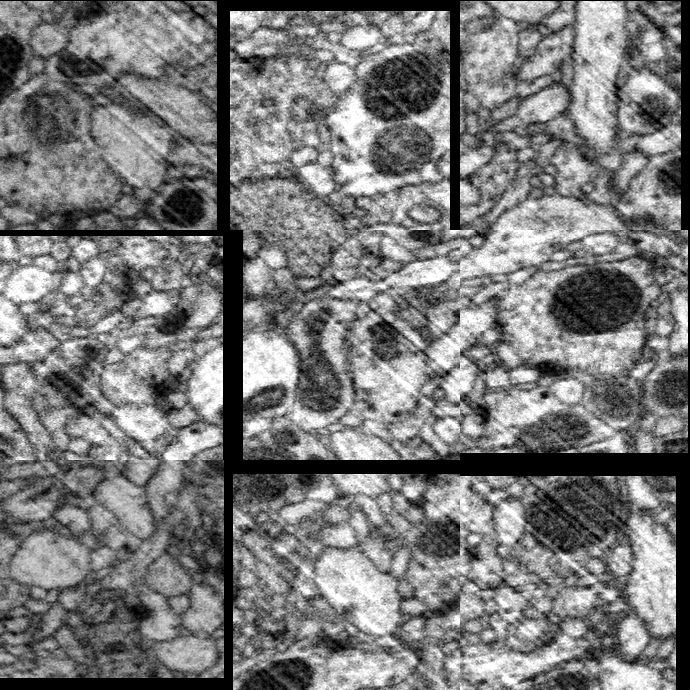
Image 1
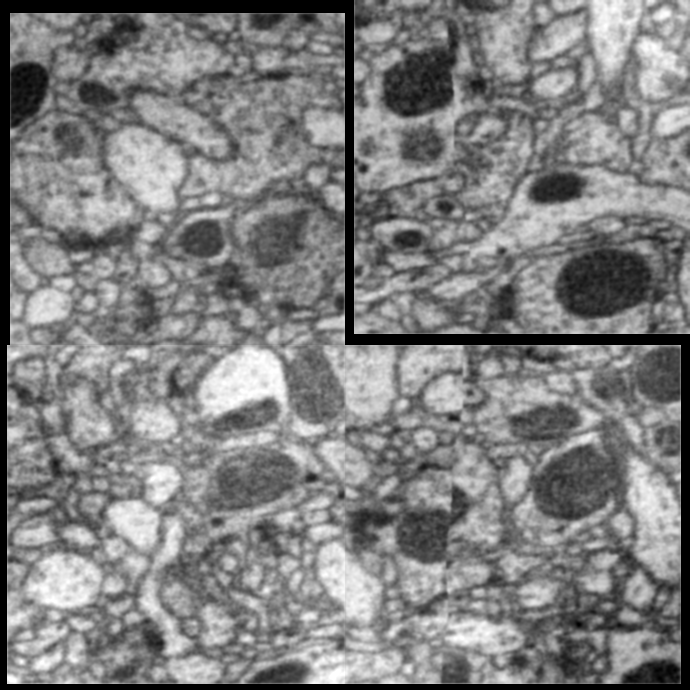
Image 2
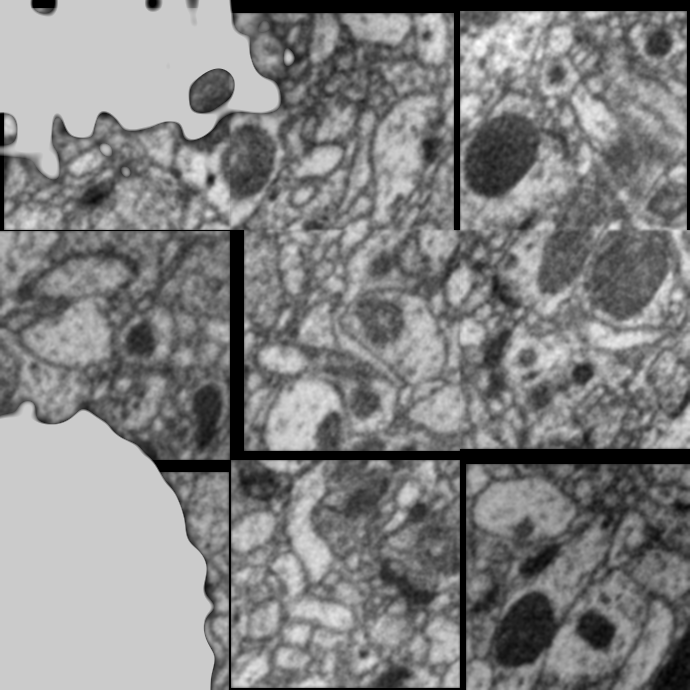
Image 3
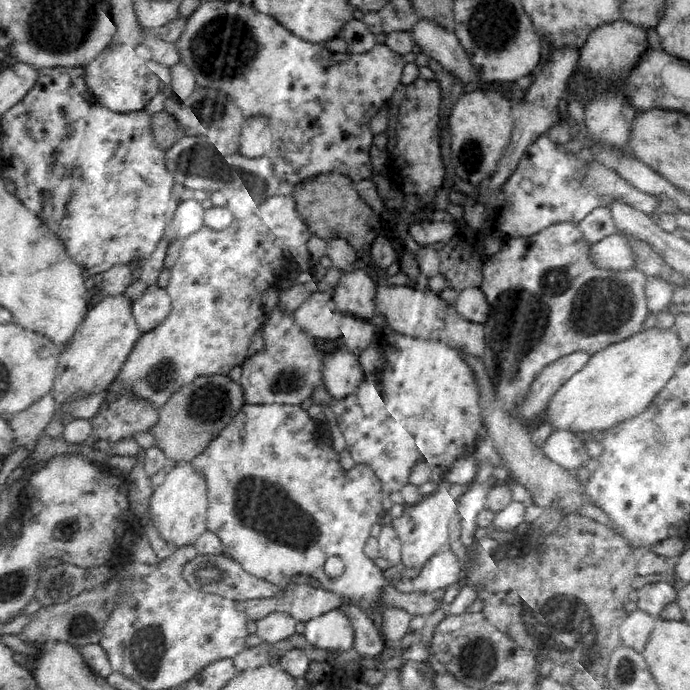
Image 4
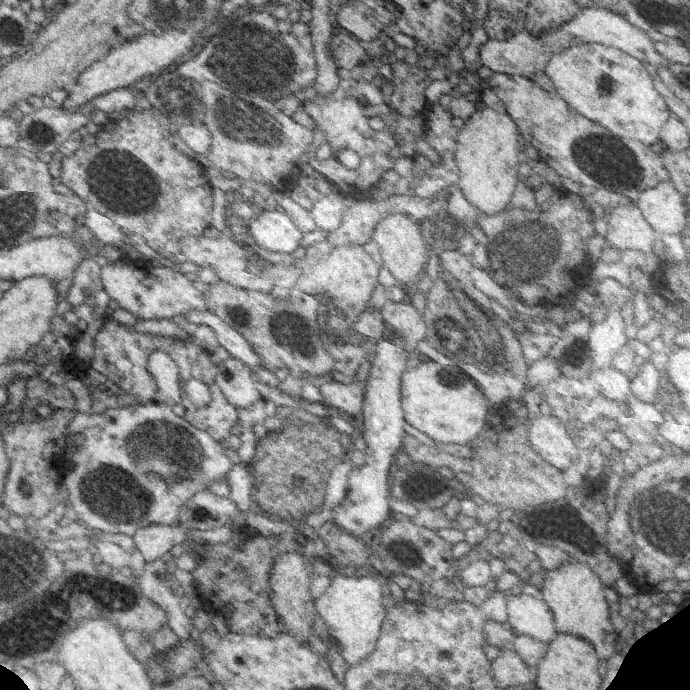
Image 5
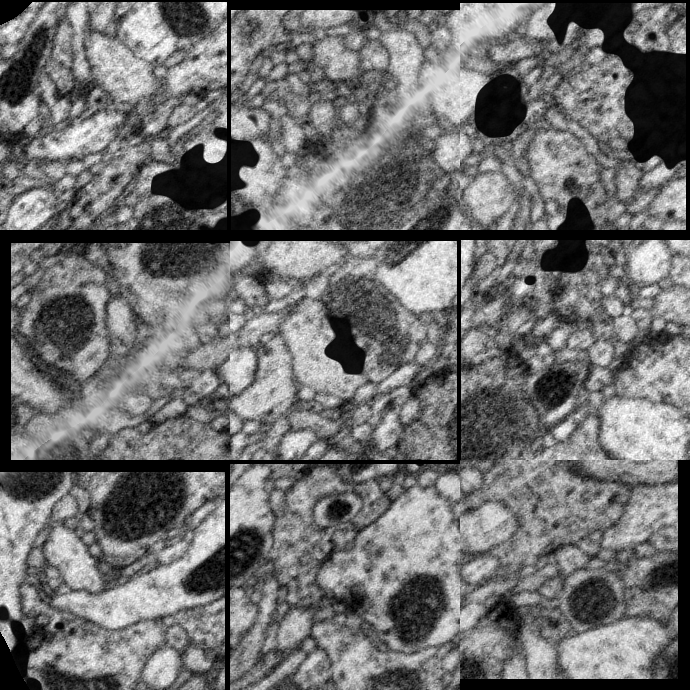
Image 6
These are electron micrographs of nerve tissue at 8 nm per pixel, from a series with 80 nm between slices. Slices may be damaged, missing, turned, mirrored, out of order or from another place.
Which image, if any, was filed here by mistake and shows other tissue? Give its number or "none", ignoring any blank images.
4

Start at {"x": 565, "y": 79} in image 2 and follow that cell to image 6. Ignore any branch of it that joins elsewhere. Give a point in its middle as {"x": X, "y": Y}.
{"x": 293, "y": 629}

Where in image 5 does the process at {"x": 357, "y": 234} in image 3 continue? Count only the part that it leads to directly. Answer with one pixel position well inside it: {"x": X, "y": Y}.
{"x": 239, "y": 348}

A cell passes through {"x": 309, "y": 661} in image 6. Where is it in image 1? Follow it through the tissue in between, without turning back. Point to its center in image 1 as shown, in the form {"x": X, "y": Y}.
{"x": 547, "y": 60}

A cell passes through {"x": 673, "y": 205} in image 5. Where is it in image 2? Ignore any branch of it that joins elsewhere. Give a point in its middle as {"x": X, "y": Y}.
{"x": 196, "y": 670}

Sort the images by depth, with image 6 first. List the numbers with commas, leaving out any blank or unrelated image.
6, 2, 1, 3, 5

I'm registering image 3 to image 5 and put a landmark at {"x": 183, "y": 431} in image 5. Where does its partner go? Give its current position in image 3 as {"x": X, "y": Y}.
{"x": 261, "y": 178}

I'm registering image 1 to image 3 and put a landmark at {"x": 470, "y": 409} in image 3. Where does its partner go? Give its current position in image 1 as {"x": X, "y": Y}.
{"x": 387, "y": 499}

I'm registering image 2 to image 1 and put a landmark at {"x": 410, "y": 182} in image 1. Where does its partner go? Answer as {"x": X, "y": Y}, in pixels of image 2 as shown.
{"x": 429, "y": 175}

